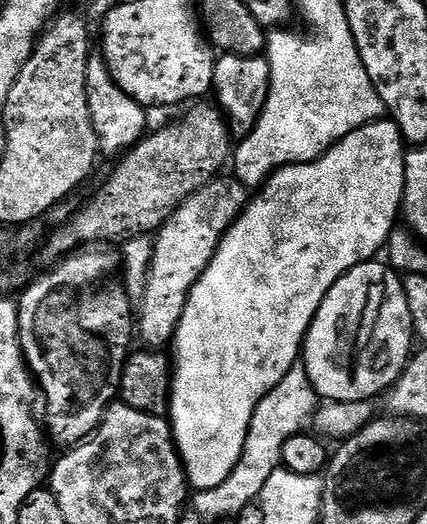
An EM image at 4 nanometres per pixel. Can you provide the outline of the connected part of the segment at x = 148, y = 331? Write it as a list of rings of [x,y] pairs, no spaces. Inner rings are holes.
[[[234,175],[223,176],[216,176],[208,185],[201,187],[193,195],[189,195],[185,199],[185,203],[181,203],[177,207],[177,211],[164,223],[163,228],[159,230],[154,238],[155,250],[151,260],[151,270],[147,276],[147,290],[141,302],[143,318],[140,321],[138,318],[137,321],[138,336],[139,333],[143,336],[143,341],[147,344],[144,346],[148,350],[159,351],[172,344],[175,328],[179,326],[179,320],[185,311],[187,294],[190,293],[191,288],[197,283],[197,279],[201,279],[205,267],[209,267],[209,263],[221,243],[221,239],[229,231],[232,223],[238,219],[240,213],[243,212],[243,208],[247,206],[249,200],[247,186],[241,184],[238,177]]]

